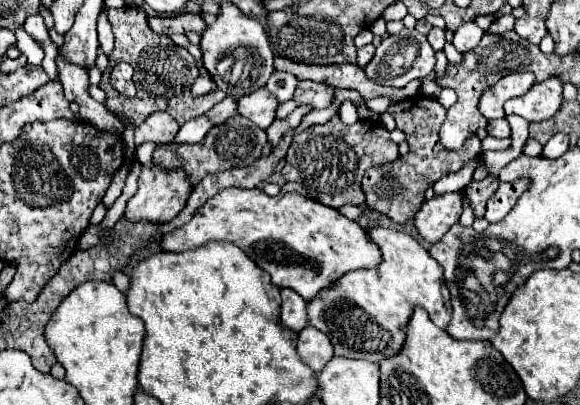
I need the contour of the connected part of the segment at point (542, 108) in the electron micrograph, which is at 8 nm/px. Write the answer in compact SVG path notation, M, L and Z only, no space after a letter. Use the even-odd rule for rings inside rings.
M547 78L535 84L523 98L505 102L505 114L519 114L529 122L543 122L551 118L563 102L563 82L559 78Z

